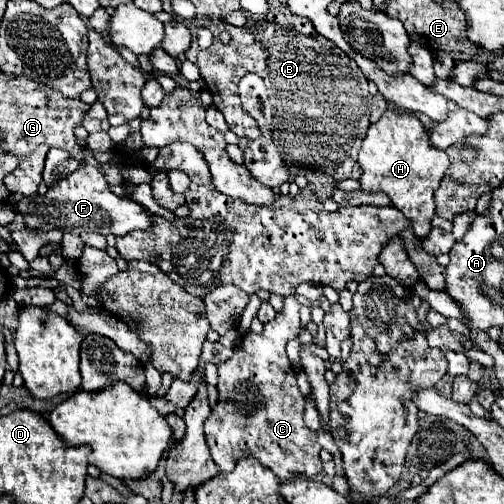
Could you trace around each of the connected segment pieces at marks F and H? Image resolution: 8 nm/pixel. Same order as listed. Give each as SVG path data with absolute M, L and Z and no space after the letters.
M81 166L69 178L63 178L55 186L51 186L45 194L37 194L33 198L25 198L19 202L19 210L25 216L25 224L29 228L39 230L65 230L71 234L83 232L99 232L103 236L125 236L131 230L149 230L153 226L151 212L141 204L121 198L109 190L103 174L95 166Z
M385 110L383 116L369 126L357 162L363 170L363 176L359 180L361 188L365 192L387 194L393 206L413 222L415 236L425 238L431 230L431 218L435 214L433 194L449 168L449 158L445 150L431 146L429 132L421 120L409 112Z

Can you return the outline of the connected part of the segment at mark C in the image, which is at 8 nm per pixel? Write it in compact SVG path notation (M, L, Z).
M289 296L283 300L283 310L277 312L273 320L265 322L261 334L247 332L235 354L217 364L219 400L205 420L205 440L221 472L231 472L237 460L249 456L273 470L281 482L293 474L311 478L323 472L323 462L319 458L321 446L317 434L303 422L305 398L297 388L295 370L285 352L289 338L297 338L299 332L299 302L295 296Z

